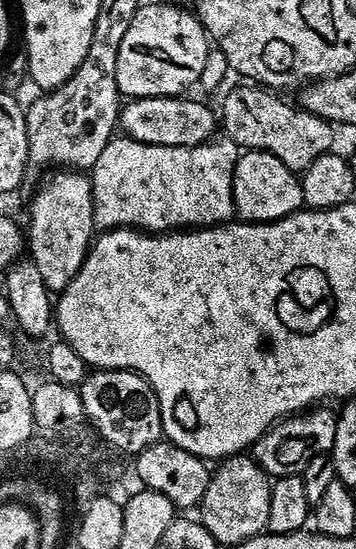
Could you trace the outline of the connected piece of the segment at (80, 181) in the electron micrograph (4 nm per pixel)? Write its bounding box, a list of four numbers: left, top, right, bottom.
[26,169,98,293]

